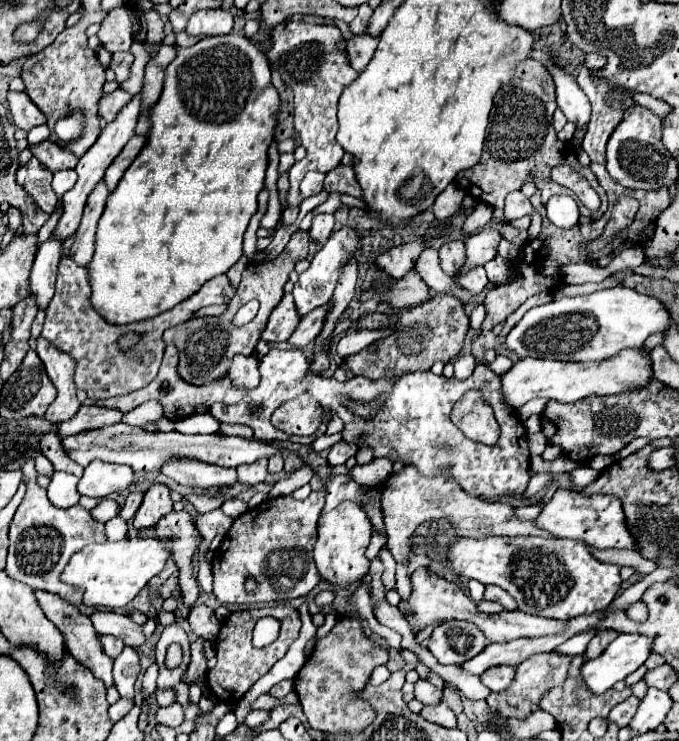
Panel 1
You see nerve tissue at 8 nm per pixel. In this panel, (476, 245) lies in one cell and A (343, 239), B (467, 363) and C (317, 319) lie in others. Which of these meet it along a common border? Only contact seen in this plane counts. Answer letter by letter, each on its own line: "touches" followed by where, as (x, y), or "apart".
A: apart
B: apart
C: apart

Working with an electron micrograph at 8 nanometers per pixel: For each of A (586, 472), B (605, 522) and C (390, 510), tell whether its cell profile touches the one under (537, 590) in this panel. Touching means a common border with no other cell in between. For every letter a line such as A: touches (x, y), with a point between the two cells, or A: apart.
A: apart
B: touches (572, 539)
C: touches (507, 536)

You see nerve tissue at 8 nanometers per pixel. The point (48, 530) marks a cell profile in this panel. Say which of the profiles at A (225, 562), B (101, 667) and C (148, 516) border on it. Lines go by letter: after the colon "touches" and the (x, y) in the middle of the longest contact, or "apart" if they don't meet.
A: apart
B: touches (57, 594)
C: apart

